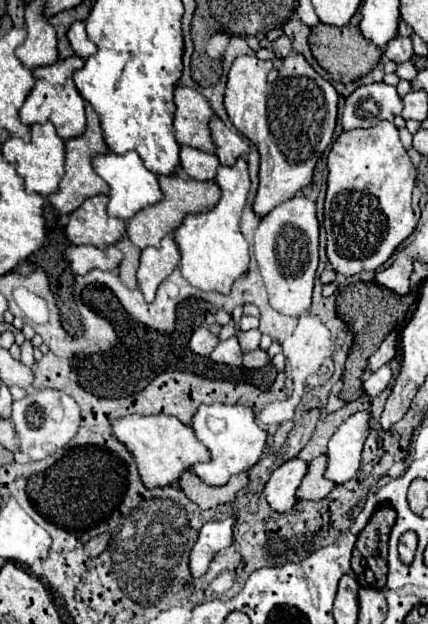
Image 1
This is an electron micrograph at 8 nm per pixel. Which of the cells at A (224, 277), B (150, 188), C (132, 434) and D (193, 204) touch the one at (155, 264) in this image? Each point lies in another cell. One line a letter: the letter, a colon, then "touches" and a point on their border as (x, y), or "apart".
A: touches (178, 249)
B: apart
C: apart
D: touches (160, 242)

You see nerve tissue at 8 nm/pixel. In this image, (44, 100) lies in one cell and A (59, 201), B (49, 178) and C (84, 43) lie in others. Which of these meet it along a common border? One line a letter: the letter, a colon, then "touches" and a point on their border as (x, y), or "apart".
A: touches (85, 126)
B: touches (54, 128)
C: touches (78, 56)

